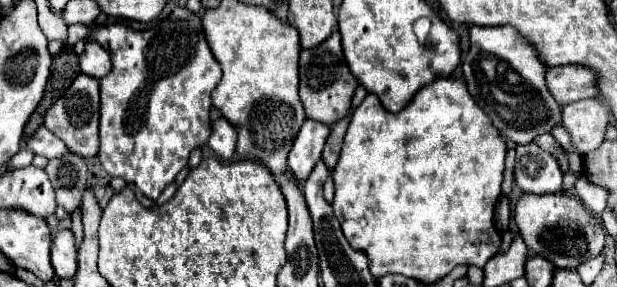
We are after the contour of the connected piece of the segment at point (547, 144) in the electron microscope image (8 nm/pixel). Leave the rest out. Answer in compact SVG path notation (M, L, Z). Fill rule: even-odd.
M540 134L538 138L534 138L534 142L536 142L538 146L542 146L542 150L554 154L554 156L562 162L562 170L568 172L568 160L566 160L564 154L562 154L562 146L560 146L560 144L550 136L550 134Z

